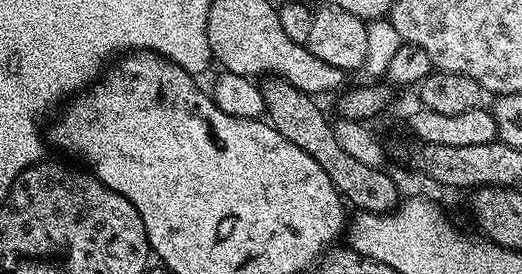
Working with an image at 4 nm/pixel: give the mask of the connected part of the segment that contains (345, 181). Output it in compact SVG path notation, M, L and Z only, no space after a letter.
M270 76L259 81L262 90L262 100L266 113L267 123L282 134L298 150L306 150L322 170L326 170L326 175L330 177L330 182L344 197L349 205L352 204L360 212L390 212L401 203L402 195L396 189L396 184L384 173L383 167L375 168L366 166L363 162L358 162L358 158L350 158L346 150L342 150L342 145L338 143L338 138L334 138L334 127L324 117L324 112L315 104L313 97L309 93L298 90L290 86L290 82L280 79L279 76Z

